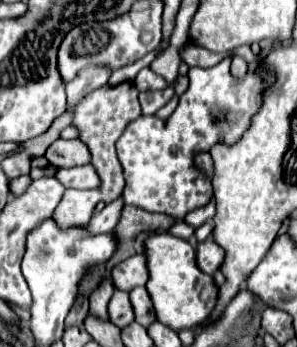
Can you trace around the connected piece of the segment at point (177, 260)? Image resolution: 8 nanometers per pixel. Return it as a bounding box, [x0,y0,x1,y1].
[145,233,217,331]

